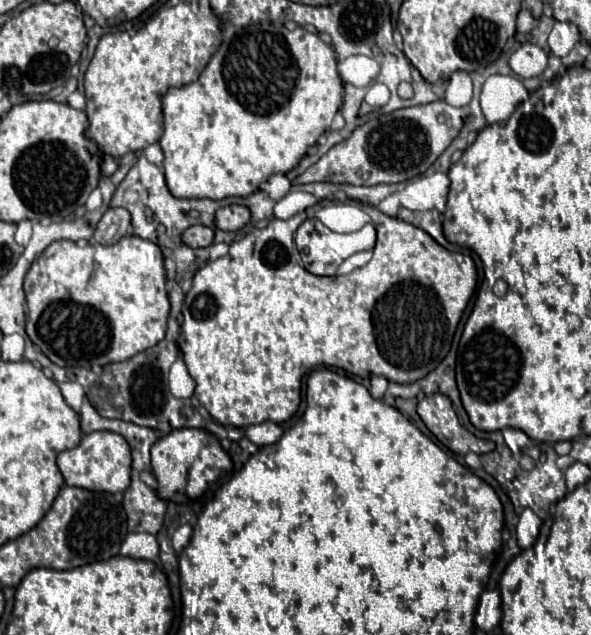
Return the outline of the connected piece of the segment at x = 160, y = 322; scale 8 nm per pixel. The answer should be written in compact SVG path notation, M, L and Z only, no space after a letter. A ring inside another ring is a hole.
M123 236L117 244L75 244L69 240L53 242L31 264L25 276L27 298L27 336L57 366L105 366L127 360L145 348L161 342L167 328L169 300L165 290L165 268L161 248L139 236Z

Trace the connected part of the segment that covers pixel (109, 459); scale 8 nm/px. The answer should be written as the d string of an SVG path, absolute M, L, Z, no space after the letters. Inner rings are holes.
M91 432L81 438L81 442L57 454L57 466L65 478L67 486L79 486L95 492L121 492L129 486L131 474L131 450L127 440L117 432Z

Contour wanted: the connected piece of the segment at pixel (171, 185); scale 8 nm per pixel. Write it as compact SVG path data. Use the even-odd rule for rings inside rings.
M251 24L247 28L239 28L233 38L227 38L221 48L215 52L215 56L209 60L207 68L199 74L199 78L187 86L181 88L171 88L163 96L163 116L165 116L165 128L163 136L159 140L165 160L163 160L163 170L165 170L165 182L169 192L177 198L211 198L211 200L223 200L227 196L249 196L253 194L261 182L265 182L271 174L287 174L291 168L299 164L299 160L305 156L309 146L317 144L317 138L327 130L327 118L329 124L333 122L333 116L341 108L343 102L343 82L337 72L337 60L335 52L329 44L325 44L317 34L297 26L295 30L287 30L283 24Z

